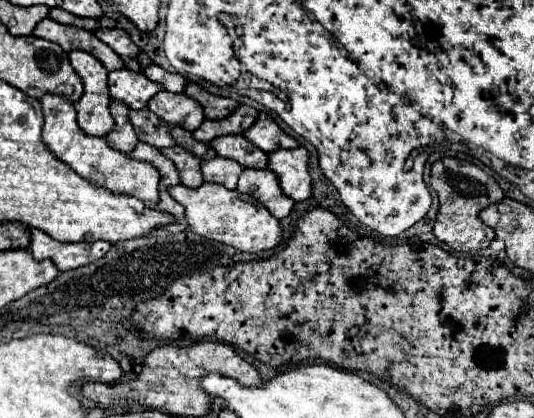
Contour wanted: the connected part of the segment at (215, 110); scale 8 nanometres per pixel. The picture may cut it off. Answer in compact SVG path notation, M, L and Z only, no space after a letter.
M189 83L185 87L185 95L193 97L195 101L199 101L203 105L207 119L223 119L223 117L229 117L229 113L233 113L239 107L239 103L235 99L213 95L213 93L209 93L207 89L203 89L197 83Z

